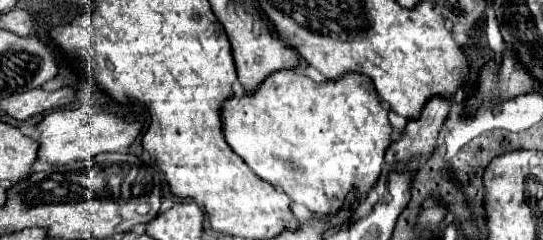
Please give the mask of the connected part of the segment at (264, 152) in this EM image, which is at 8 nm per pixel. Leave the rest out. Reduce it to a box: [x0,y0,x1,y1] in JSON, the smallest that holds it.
[222,70,392,216]

